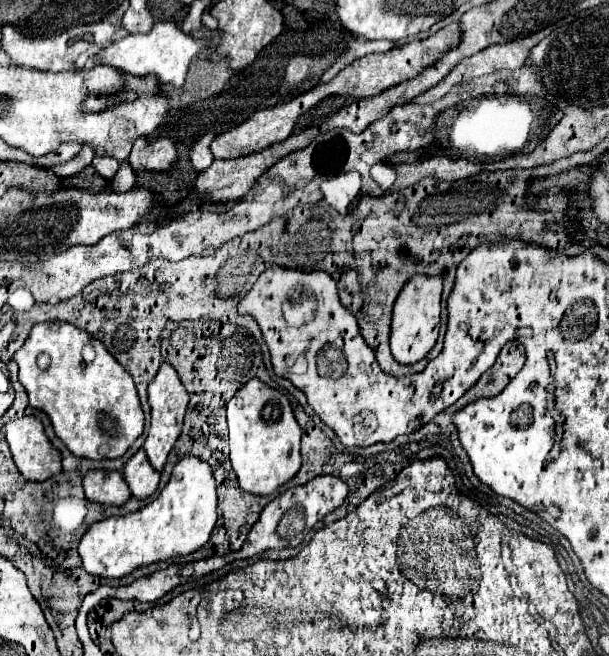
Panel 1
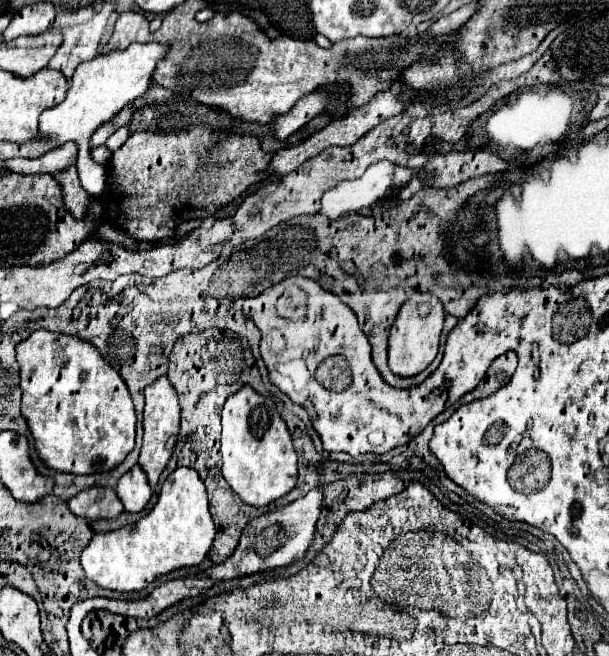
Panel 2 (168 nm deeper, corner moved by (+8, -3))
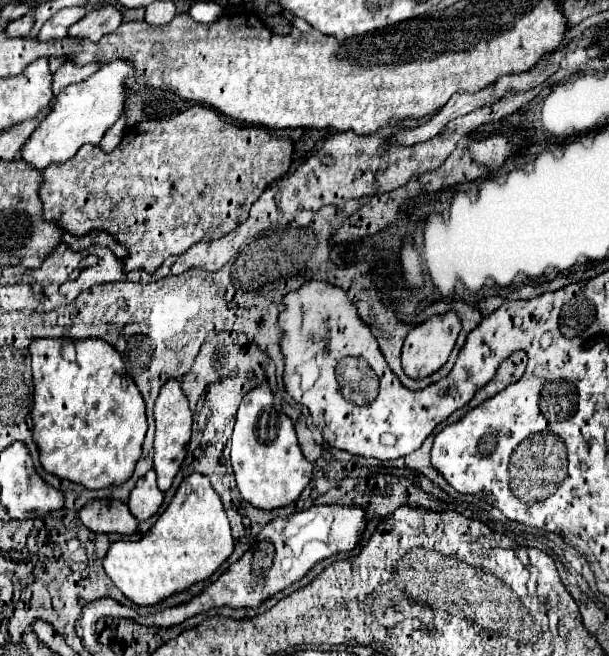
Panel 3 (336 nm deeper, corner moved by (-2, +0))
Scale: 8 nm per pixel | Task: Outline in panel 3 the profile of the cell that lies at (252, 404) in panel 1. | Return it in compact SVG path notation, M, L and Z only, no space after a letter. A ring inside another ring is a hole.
M266 383L246 393L240 403L232 433L232 467L242 497L264 511L294 503L312 479L312 465L300 451L294 423L274 403Z

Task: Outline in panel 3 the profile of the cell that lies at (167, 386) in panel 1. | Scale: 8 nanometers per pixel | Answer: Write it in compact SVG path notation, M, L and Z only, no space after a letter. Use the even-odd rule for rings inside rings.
M170 379L158 395L154 405L154 419L156 419L156 437L154 437L154 471L158 473L158 487L160 491L168 491L172 485L190 443L192 435L192 411L188 407L188 399L180 387L180 381Z

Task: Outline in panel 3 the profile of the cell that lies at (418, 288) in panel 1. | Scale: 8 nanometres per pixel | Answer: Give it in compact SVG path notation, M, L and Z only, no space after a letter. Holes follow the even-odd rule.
M454 311L444 313L444 315L436 315L428 321L424 321L422 325L414 327L408 333L404 347L402 347L402 369L404 369L404 373L412 379L424 379L424 377L436 373L448 361L448 357L456 345L460 327L462 327L460 319Z

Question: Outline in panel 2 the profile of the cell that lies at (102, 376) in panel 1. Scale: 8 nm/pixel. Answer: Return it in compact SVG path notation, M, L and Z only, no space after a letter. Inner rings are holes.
M36 330L16 346L20 364L22 416L28 420L40 458L58 472L92 474L106 472L118 466L134 448L136 414L128 388L120 374L104 362L100 352L76 336L60 336L54 332Z

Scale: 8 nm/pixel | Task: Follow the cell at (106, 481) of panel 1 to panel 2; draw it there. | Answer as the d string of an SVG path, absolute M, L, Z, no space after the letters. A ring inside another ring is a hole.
M104 486L84 488L80 494L72 496L72 500L68 500L68 506L76 516L84 516L90 520L116 518L124 510L116 492Z

